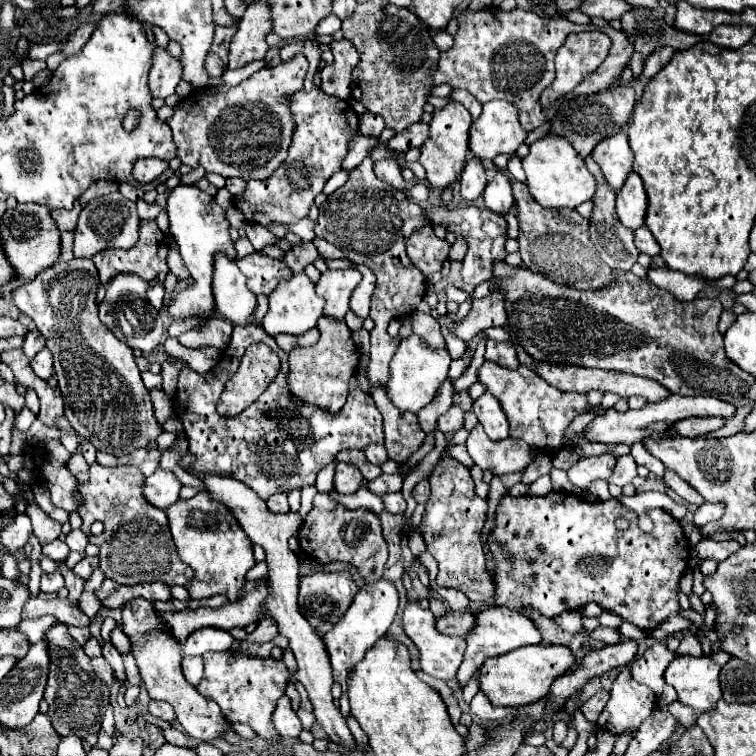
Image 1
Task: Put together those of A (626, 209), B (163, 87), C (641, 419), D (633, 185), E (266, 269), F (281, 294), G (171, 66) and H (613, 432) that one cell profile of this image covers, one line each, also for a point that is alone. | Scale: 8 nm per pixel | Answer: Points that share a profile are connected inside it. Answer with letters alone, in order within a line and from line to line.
A D
B G
C H
E
F

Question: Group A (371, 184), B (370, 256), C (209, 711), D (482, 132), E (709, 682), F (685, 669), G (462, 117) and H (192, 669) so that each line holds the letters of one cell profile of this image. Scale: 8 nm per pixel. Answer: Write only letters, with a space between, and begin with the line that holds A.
A B
C
D
E F
G
H

